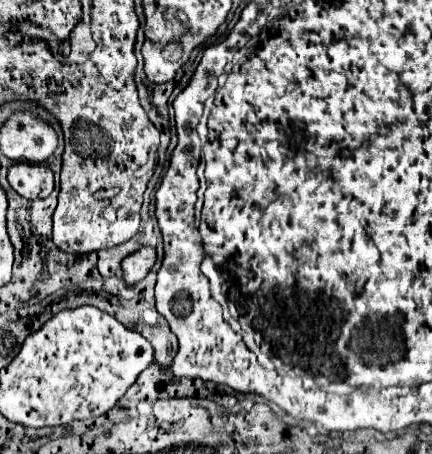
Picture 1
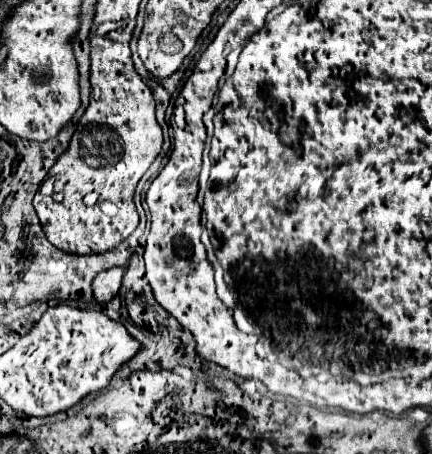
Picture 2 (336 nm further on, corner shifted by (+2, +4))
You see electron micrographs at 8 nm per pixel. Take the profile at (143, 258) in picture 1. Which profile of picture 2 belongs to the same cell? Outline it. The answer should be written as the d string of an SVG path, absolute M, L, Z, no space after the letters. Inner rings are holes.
M115 266L109 270L103 270L95 280L93 280L93 296L97 302L109 302L121 286L121 280L125 276L123 266Z

